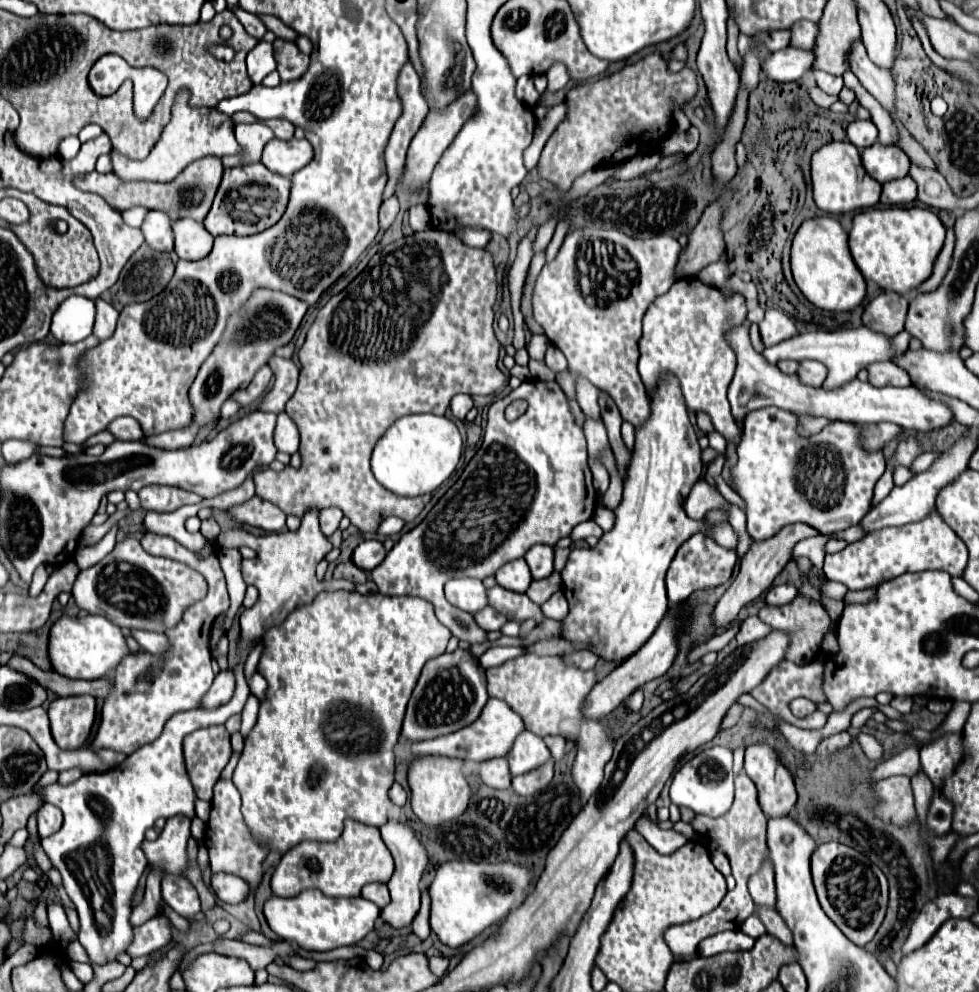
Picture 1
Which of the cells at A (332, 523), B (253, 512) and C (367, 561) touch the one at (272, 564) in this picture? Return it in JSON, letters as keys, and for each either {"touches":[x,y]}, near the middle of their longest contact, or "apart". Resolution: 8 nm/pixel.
{"A":{"touches":[320,526]},"B":{"touches":[277,531]},"C":"apart"}

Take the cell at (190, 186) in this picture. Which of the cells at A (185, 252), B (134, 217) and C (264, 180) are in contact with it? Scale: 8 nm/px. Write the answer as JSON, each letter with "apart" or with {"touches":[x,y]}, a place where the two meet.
{"A":{"touches":[187,217]},"B":{"touches":[135,206]},"C":{"touches":[214,195]}}

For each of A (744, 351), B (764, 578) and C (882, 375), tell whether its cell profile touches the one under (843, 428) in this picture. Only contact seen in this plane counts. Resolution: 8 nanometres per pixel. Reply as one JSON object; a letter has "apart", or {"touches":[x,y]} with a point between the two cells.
{"A":{"touches":[771,406]},"B":{"touches":[787,525]},"C":"apart"}

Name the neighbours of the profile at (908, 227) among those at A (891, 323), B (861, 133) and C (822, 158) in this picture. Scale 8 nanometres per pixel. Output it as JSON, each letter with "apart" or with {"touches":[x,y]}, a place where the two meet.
{"A":{"touches":[898,293]},"B":"apart","C":{"touches":[865,208]}}

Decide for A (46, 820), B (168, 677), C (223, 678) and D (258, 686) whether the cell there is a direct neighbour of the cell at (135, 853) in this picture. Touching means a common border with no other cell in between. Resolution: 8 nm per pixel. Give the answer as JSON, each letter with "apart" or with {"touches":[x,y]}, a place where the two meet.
{"A":{"touches":[62,822]},"B":{"touches":[162,728]},"C":{"touches":[228,700]},"D":{"touches":[248,686]}}

